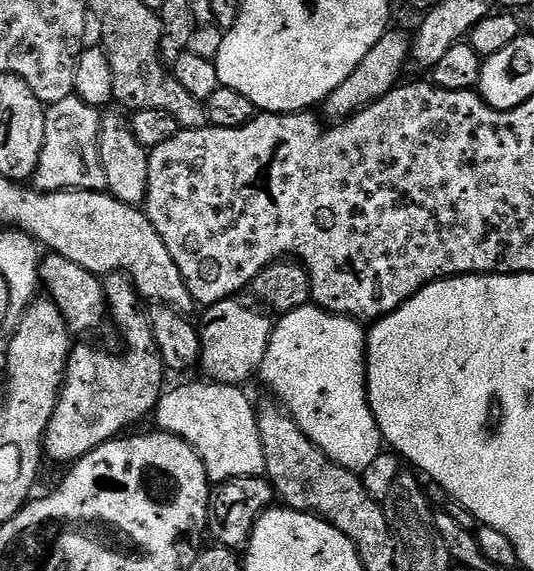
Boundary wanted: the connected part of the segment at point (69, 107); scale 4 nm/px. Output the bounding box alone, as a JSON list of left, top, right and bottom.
[33,96,107,192]

